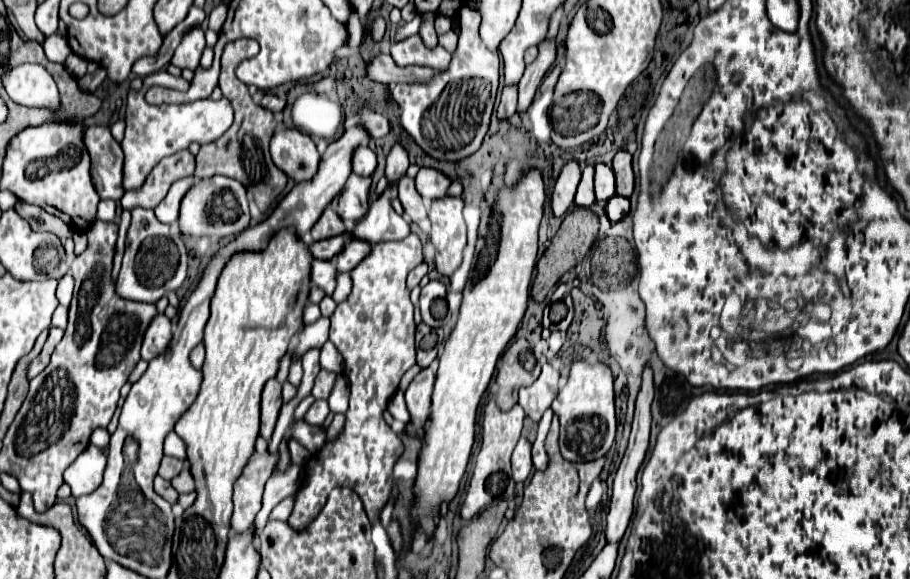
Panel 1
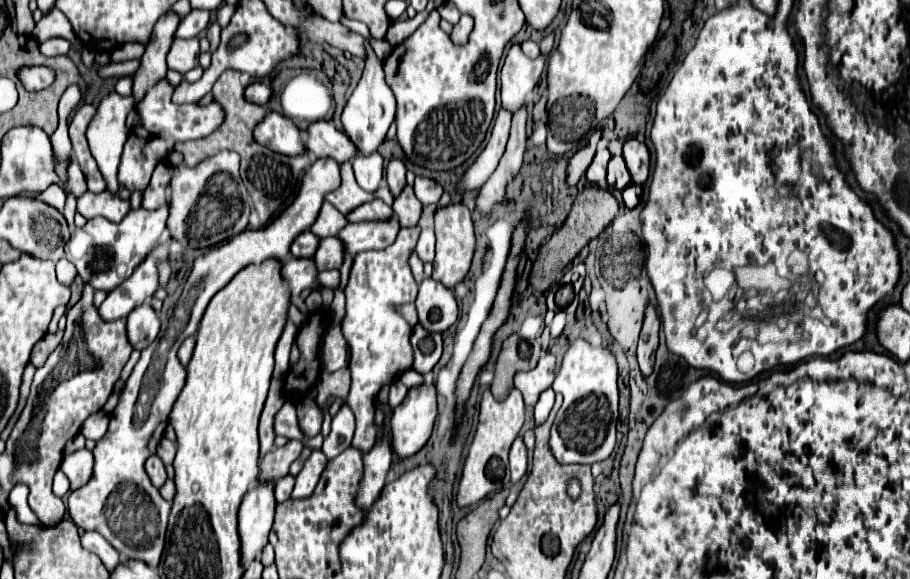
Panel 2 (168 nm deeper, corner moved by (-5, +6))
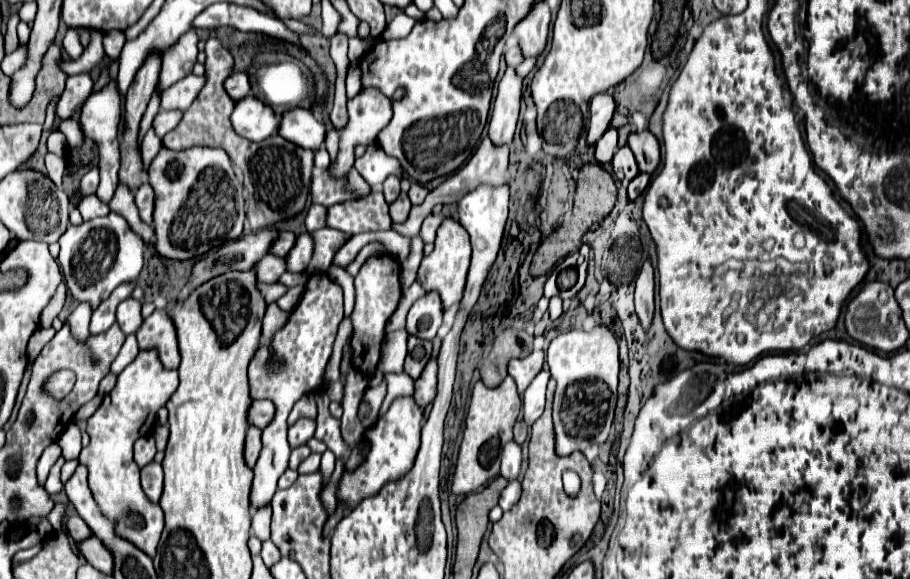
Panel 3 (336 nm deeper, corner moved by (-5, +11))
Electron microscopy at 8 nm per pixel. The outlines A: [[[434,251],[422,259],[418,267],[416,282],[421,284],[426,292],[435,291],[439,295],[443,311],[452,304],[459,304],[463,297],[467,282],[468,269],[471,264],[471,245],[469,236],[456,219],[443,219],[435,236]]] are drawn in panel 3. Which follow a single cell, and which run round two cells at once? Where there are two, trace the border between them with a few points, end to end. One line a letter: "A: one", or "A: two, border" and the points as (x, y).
A: one

